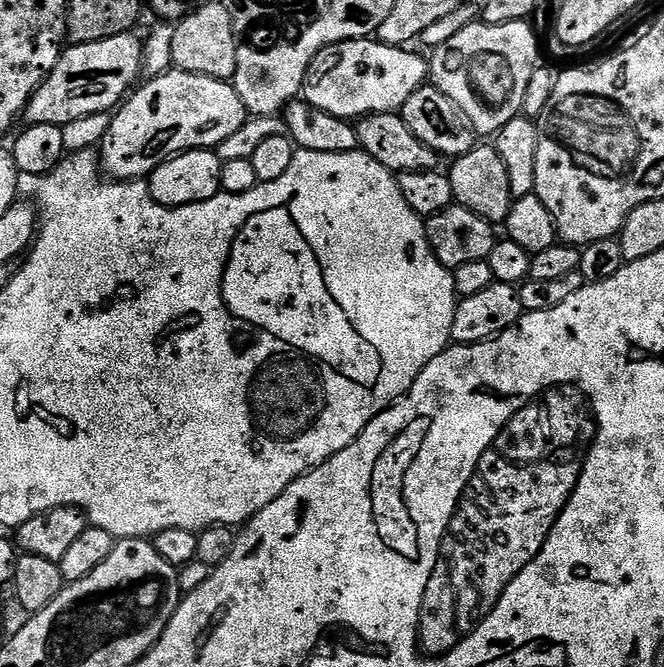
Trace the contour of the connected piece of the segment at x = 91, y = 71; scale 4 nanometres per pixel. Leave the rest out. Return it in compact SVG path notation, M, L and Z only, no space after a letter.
M127 31L98 42L65 47L54 70L30 98L23 119L28 124L63 126L90 114L111 113L133 91L142 76L144 45L141 37L132 35L136 34Z

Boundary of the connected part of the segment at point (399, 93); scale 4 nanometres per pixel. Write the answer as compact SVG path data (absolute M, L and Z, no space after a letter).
M347 40L323 48L311 63L302 89L303 99L317 111L326 112L334 117L356 120L376 112L399 111L414 90L425 85L430 74L429 61L399 45L383 44L379 40Z

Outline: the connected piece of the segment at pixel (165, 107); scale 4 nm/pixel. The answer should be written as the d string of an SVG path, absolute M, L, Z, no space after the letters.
M169 70L145 79L115 109L104 139L98 145L98 159L113 181L147 178L171 156L189 150L215 149L245 121L242 98L238 98L229 81Z

